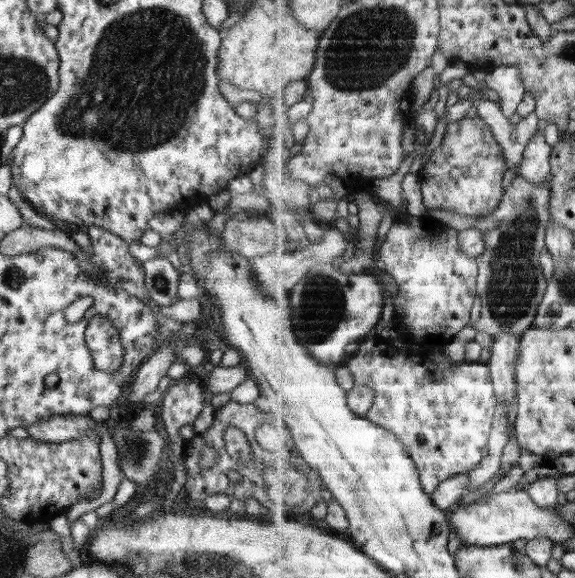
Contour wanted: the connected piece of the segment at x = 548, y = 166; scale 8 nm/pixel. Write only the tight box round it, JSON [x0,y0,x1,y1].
[520,131,554,185]

